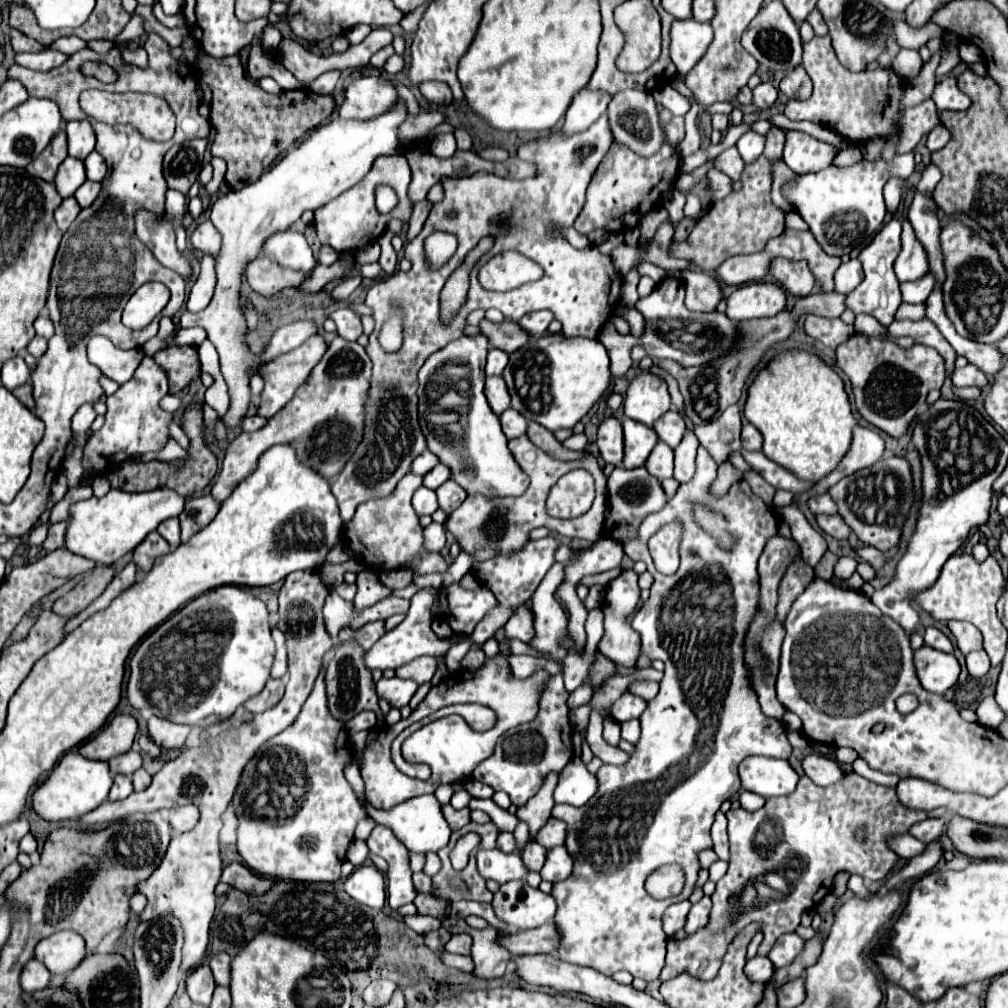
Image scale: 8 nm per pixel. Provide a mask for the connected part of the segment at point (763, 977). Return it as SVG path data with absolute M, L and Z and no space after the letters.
M756 956L746 962L744 972L752 982L766 984L770 980L770 976L774 974L774 964L770 964L770 958L766 958L766 956Z

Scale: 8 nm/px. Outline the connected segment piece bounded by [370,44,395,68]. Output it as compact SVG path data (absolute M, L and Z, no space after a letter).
M388 45L381 50L379 50L370 60L370 65L372 67L376 68L382 68L386 61L393 55L395 54L395 51L392 47L392 45Z

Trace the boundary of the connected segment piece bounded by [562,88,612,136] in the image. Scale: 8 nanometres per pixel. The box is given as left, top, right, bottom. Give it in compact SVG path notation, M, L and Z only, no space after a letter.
M582 88L582 92L578 92L574 96L574 100L566 112L562 134L572 136L578 132L584 132L590 124L594 124L606 112L610 98L612 96L608 92Z

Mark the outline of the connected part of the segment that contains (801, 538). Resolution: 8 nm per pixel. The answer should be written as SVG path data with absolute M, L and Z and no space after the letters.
M786 506L780 510L780 516L784 522L790 524L792 530L792 538L800 544L802 550L802 558L814 568L820 558L824 556L824 548L826 548L826 540L806 522L804 514L792 506Z

